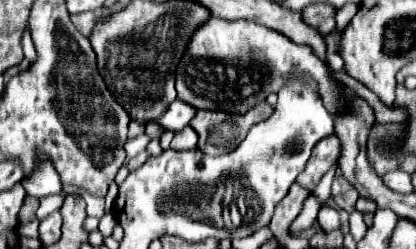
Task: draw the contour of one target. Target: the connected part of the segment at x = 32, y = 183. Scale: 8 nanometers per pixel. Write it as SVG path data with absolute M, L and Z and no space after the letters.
M47 160L41 162L39 166L41 166L41 168L37 168L37 172L35 172L33 176L29 176L29 178L23 180L23 186L27 188L29 196L41 198L41 196L61 193L63 186L61 180L59 180L59 176L55 174L53 166L51 166Z

